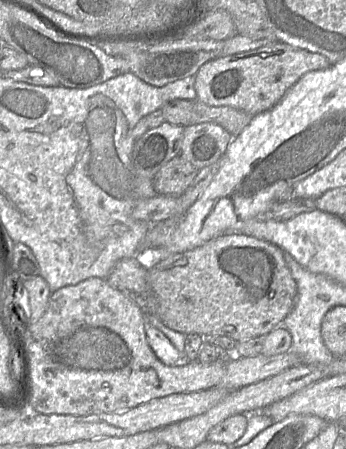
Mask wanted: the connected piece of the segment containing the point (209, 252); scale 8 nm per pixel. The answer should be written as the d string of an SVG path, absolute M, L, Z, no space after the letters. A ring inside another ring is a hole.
M227 233L214 238L205 244L182 253L170 255L148 270L149 284L156 296L156 316L166 327L184 335L197 334L205 339L225 336L237 343L248 341L254 337L266 336L278 326L291 311L297 295L297 285L284 259L284 251L278 246L252 236Z

